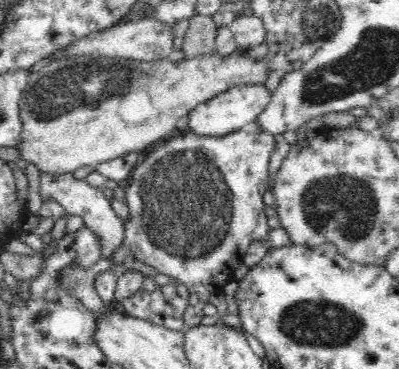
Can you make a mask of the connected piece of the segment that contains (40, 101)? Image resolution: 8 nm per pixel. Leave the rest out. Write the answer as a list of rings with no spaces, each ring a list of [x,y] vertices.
[[[239,50],[235,51],[233,55],[229,57],[222,57],[219,53],[211,53],[211,55],[199,55],[193,59],[183,59],[178,63],[171,63],[167,58],[159,59],[156,62],[142,62],[129,59],[117,59],[117,58],[97,58],[93,56],[80,56],[77,58],[63,58],[62,60],[51,60],[49,65],[45,65],[41,71],[37,73],[30,73],[30,79],[27,83],[26,89],[22,93],[19,113],[21,122],[23,122],[22,143],[16,147],[20,152],[21,164],[33,163],[40,172],[43,173],[73,173],[80,167],[91,166],[94,169],[95,166],[102,164],[104,161],[115,159],[115,157],[123,157],[123,155],[129,155],[129,153],[139,153],[147,147],[156,146],[162,143],[163,138],[170,138],[171,135],[177,134],[177,121],[188,115],[190,111],[193,111],[200,103],[205,103],[208,99],[213,99],[216,95],[225,91],[231,90],[236,86],[247,85],[264,85],[267,82],[270,75],[270,67],[266,63],[266,60],[256,61],[255,58],[251,58],[247,51]]]

